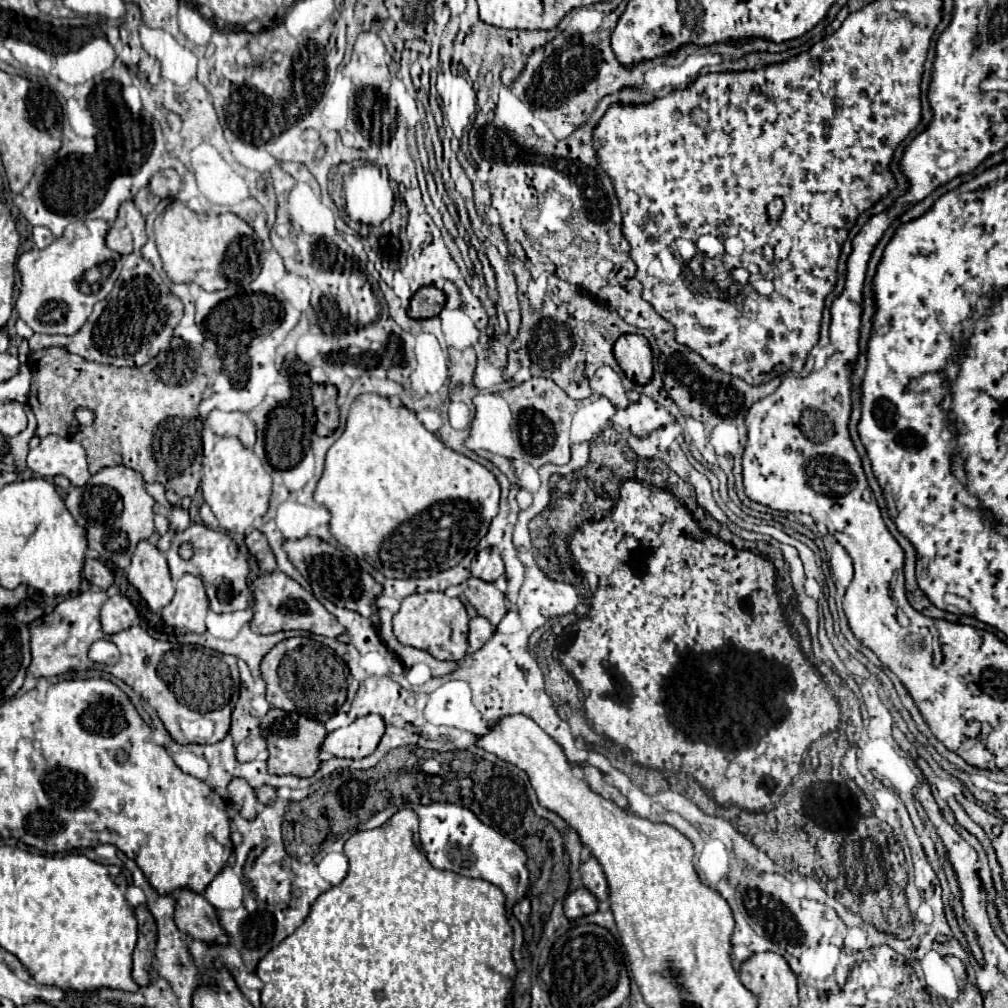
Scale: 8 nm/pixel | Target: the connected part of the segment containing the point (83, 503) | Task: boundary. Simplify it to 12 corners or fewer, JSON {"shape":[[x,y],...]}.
{"shape":[[103,468],[65,504],[103,562],[127,568],[155,500],[131,468]]}

